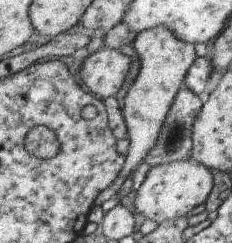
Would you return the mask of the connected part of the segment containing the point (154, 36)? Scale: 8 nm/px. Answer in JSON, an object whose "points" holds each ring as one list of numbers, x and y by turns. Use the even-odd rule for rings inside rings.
{"points":[[158,25,154,29,147,29,142,33,138,33,134,37,132,44,139,58,140,68,134,83,124,97,124,107,122,109,130,147,118,177,112,185,96,197,93,206,101,206,104,202,114,197,122,183,135,170,140,161,146,157,146,153,154,147,154,141,158,141,158,133,160,133,160,129,164,125,164,119,166,119,174,98,179,92,178,89,180,89,188,69,197,58,194,45,180,41,164,25]]}

